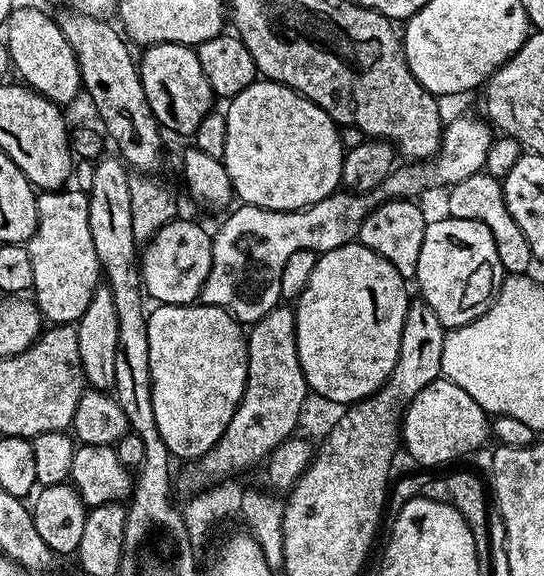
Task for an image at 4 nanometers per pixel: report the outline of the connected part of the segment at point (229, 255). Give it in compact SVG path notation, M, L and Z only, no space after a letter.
M336 190L332 196L327 196L321 202L308 208L301 208L297 212L274 212L252 204L240 203L239 209L236 207L230 213L232 216L220 226L219 233L217 231L214 233L211 242L213 262L209 270L209 278L205 278L203 283L202 303L225 309L244 326L255 324L280 303L281 270L285 270L285 261L292 254L297 254L297 250L308 248L317 254L322 254L352 243L358 237L361 222L367 217L369 211L367 200L366 195L357 192Z

